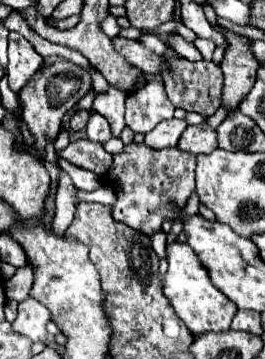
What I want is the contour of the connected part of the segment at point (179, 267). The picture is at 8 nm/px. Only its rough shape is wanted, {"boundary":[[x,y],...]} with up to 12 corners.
{"boundary":[[188,243],[166,247],[164,295],[194,333],[226,331],[238,307]]}

